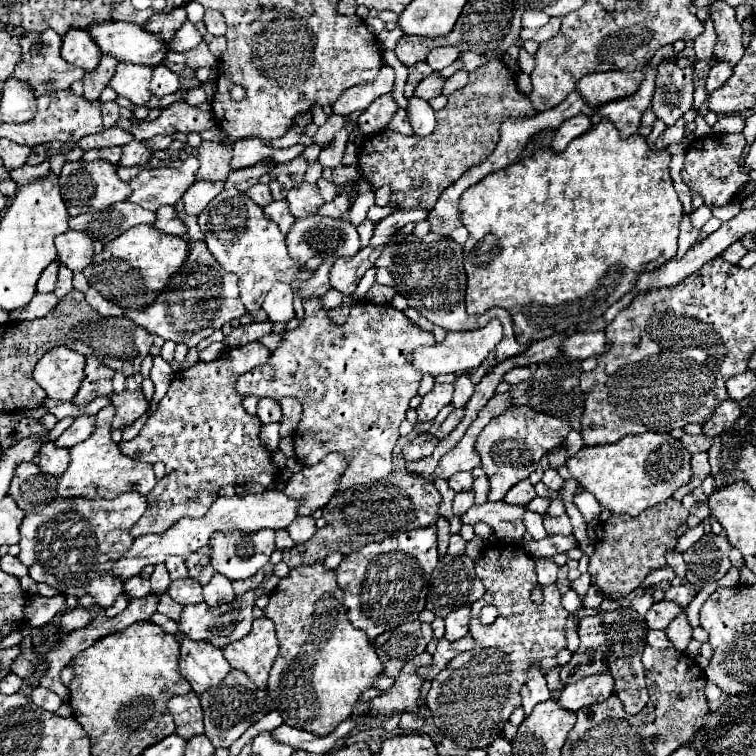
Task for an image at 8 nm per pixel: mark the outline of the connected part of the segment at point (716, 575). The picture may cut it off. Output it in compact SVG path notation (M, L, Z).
M705 533L697 543L693 543L683 553L687 563L685 579L695 585L719 581L731 567L729 547L731 545L725 535Z

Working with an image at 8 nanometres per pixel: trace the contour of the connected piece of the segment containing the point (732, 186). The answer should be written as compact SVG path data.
M723 133L717 137L707 137L701 141L701 149L687 151L683 165L683 181L689 183L693 193L701 193L705 205L727 205L735 199L741 187L749 183L749 173L739 167L739 157L745 147L745 137L741 133Z

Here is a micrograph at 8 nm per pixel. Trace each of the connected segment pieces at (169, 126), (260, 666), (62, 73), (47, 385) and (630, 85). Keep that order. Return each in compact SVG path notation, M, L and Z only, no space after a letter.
M175 101L169 107L161 109L161 115L155 121L145 123L145 125L135 125L131 129L131 133L135 139L143 141L143 139L151 139L155 135L171 135L175 131L201 133L213 125L215 125L213 113L203 111L199 107L191 107L185 101Z
M267 617L255 619L253 629L241 641L233 641L223 649L233 669L245 671L257 687L267 687L267 675L277 655L275 627Z
M47 29L45 33L27 31L19 37L19 45L21 45L21 59L19 59L19 63L13 71L13 77L29 83L35 97L49 95L49 93L55 93L55 91L65 91L65 89L71 87L71 83L83 79L85 71L77 69L75 65L69 65L61 57L61 35L57 35L53 29Z
M57 347L45 353L35 365L35 381L45 389L47 397L71 401L83 381L85 357L69 347Z
M601 71L589 73L577 81L577 91L589 105L633 95L641 83L641 71Z

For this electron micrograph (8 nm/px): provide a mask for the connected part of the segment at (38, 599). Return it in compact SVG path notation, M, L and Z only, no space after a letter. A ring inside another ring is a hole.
M29 595L29 601L25 603L25 619L31 627L47 625L63 607L65 597L43 597L43 595Z

